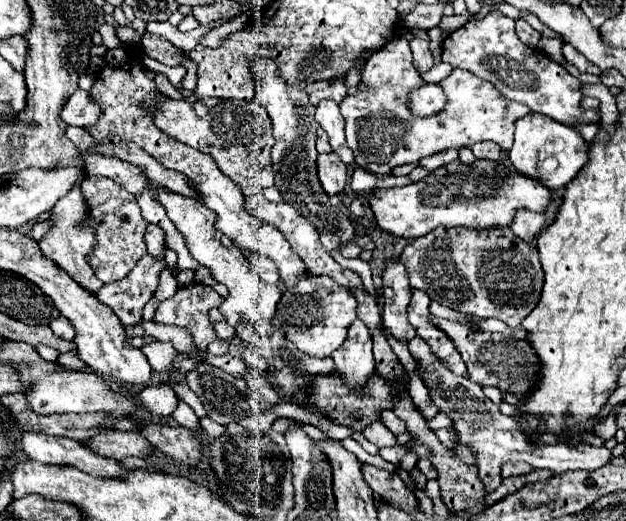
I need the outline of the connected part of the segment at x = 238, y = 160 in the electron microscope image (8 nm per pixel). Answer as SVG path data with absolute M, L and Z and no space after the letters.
M157 95L155 99L155 111L153 111L153 123L157 129L161 129L165 135L195 147L203 153L209 153L217 167L237 185L241 187L243 195L253 195L253 193L261 193L261 187L257 183L257 173L265 167L271 165L271 147L275 145L275 139L271 135L271 119L267 115L267 111L257 103L257 101L223 101L223 99L205 99L205 101L195 101L195 103L183 103L183 101L175 101L167 95Z

